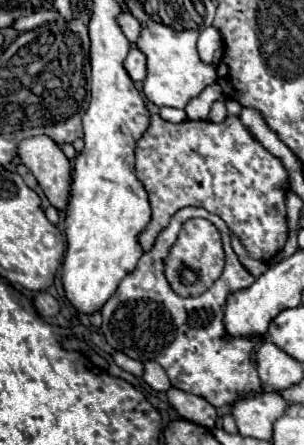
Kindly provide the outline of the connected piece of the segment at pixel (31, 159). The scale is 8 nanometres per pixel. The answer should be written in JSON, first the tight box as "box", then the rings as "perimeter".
{"box":[17,135,71,211],"perimeter":[[[47,135],[23,139],[17,147],[23,165],[35,175],[47,199],[59,211],[65,209],[71,185],[71,163],[61,147]]]}

